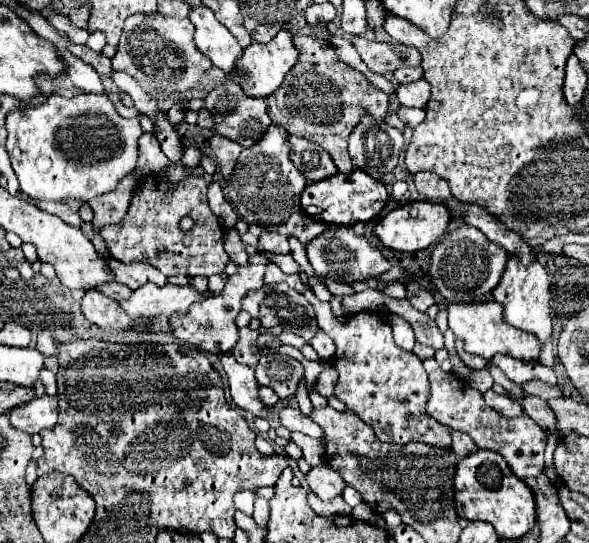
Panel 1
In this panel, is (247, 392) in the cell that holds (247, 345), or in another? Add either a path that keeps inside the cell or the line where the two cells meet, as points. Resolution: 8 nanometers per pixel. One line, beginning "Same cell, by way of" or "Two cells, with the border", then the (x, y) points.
Two cells, with the border (230, 354), (233, 354), (233, 357), (235, 357), (235, 359), (239, 363), (250, 365), (252, 368), (254, 368)

